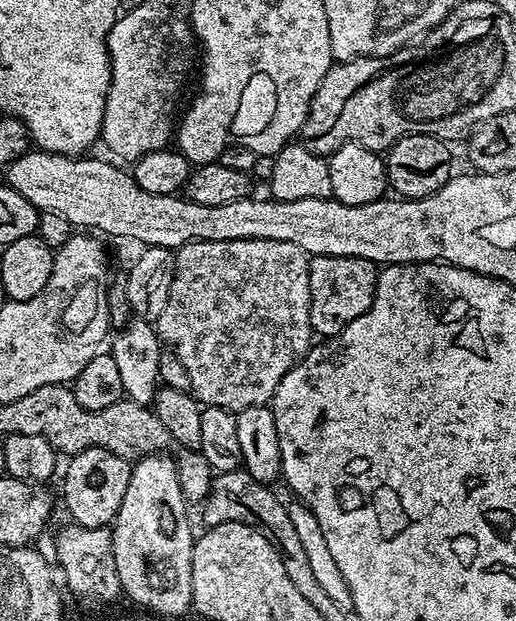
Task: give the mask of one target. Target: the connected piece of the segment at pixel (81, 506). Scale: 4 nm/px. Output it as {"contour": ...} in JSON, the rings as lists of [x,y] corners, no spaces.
{"contour":[[[96,446],[72,455],[66,462],[69,463],[63,466],[65,483],[61,490],[65,493],[65,506],[73,517],[70,519],[78,526],[96,530],[108,527],[123,504],[123,496],[127,496],[127,484],[131,484],[133,468],[130,459]]]}

